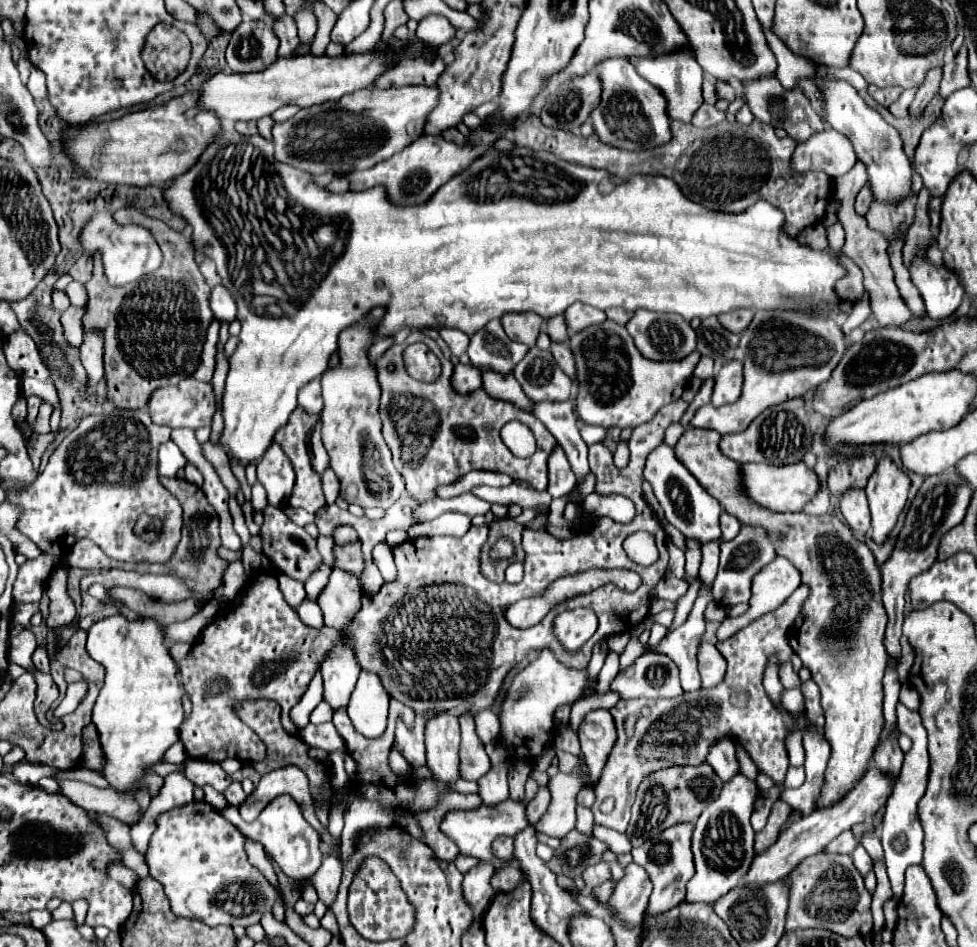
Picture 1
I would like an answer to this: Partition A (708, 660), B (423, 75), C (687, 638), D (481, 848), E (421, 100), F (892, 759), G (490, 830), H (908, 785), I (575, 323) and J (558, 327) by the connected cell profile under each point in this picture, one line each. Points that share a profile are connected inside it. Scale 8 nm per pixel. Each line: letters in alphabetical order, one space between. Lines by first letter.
A
B
C
D G
E
F
H
I
J

